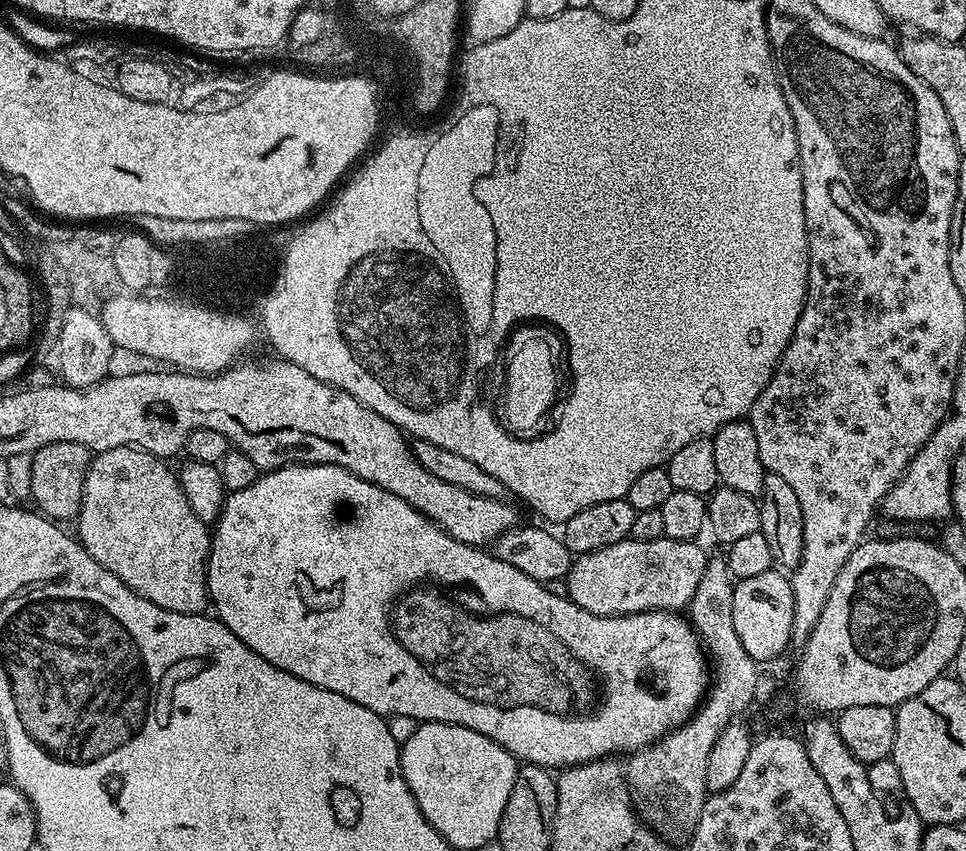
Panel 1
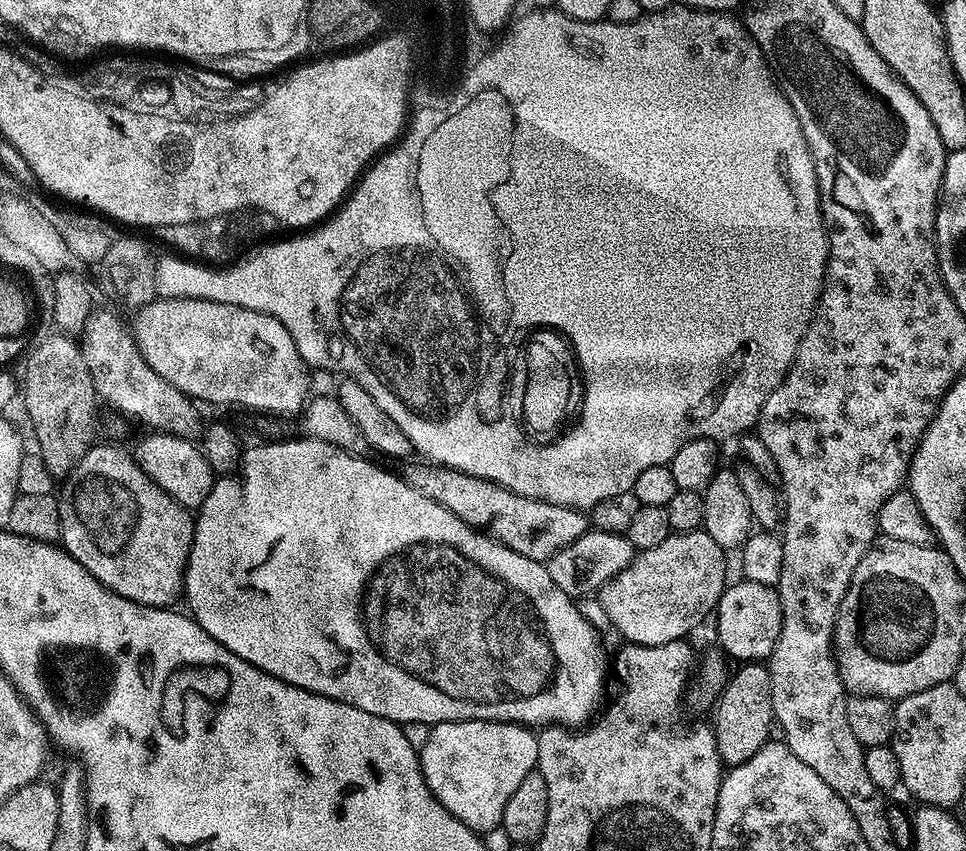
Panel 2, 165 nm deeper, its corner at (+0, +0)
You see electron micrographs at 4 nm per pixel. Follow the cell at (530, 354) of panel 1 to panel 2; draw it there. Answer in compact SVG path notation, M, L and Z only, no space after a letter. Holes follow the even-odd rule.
M536 330L531 333L526 344L526 375L524 381L524 406L522 409L522 424L529 433L552 432L555 433L560 423L579 409L584 394L584 381L580 375L580 365L576 362L576 354L572 350L571 343L559 331Z

